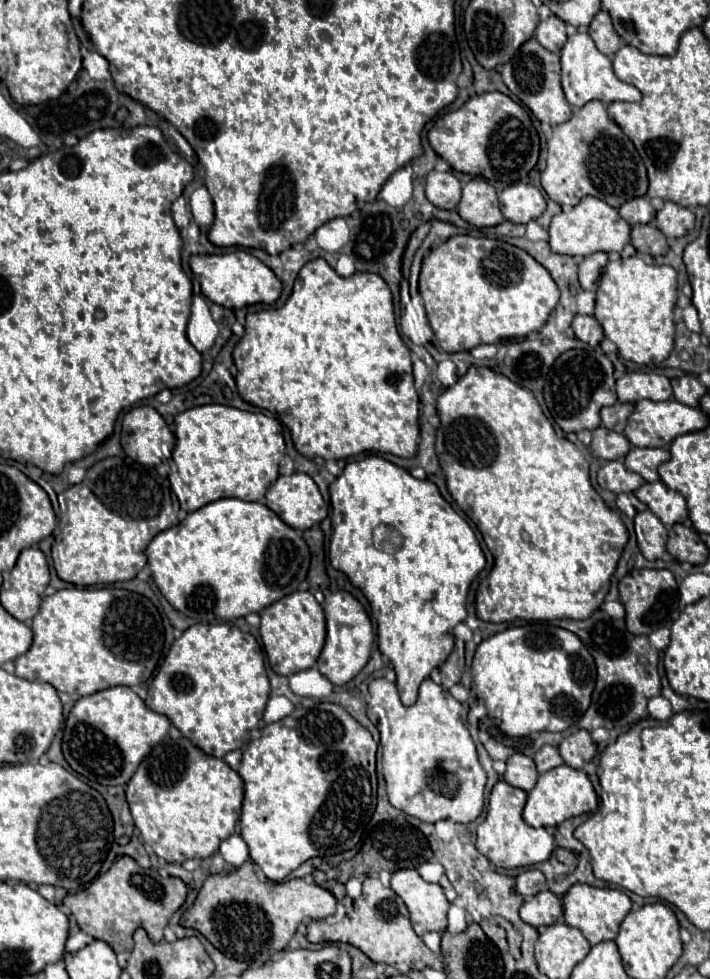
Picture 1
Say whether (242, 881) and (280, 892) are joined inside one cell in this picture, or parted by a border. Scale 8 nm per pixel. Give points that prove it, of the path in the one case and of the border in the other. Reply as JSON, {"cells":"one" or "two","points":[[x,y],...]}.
{"cells":"one","points":[[261,889]]}

